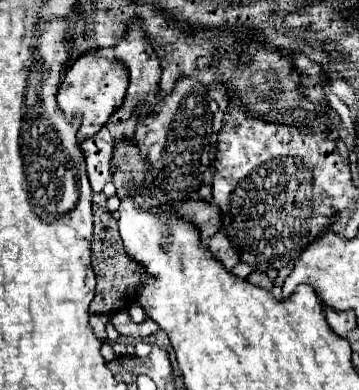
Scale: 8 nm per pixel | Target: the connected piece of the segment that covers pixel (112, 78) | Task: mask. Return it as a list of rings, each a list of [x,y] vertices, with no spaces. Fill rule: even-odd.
[[[84,54],[70,66],[58,90],[58,106],[62,108],[66,118],[72,118],[76,112],[82,114],[78,142],[92,138],[108,122],[108,118],[122,106],[122,100],[126,96],[126,86],[128,86],[128,70],[124,70],[124,64],[118,62],[116,58]]]

